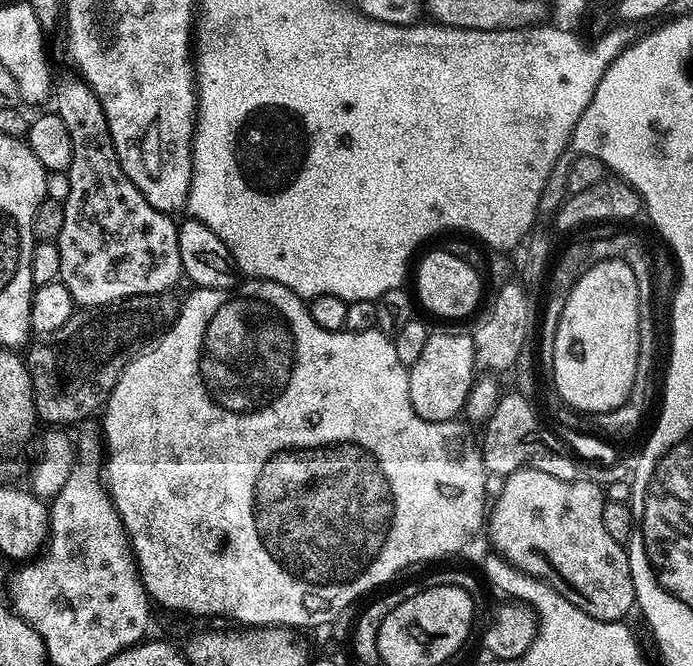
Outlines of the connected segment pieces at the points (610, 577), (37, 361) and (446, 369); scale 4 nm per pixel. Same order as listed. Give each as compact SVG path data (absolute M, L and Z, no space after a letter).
M520 468L505 477L504 490L495 499L493 512L491 509L490 518L494 520L492 544L496 547L493 549L504 559L557 588L567 600L574 602L574 606L586 614L599 620L620 622L631 608L633 611L636 591L625 545L614 542L602 522L605 499L605 493L600 493L598 485L583 478L563 480L542 474L542 470Z
M172 294L135 296L126 306L77 310L66 326L45 336L37 335L26 348L36 416L44 419L48 426L68 426L64 424L76 424L95 412L97 415L114 390L116 379L141 347L139 344L171 325L177 311L178 300Z
M429 331L422 355L408 368L406 382L410 386L410 402L414 410L423 420L430 422L457 419L463 413L477 372L476 347L467 331Z

